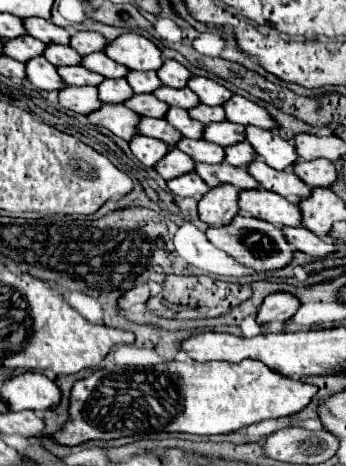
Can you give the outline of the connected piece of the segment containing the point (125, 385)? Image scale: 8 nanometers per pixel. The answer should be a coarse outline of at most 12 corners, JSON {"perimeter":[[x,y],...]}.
{"perimeter":[[260,360],[78,380],[58,444],[226,434],[318,386]]}

